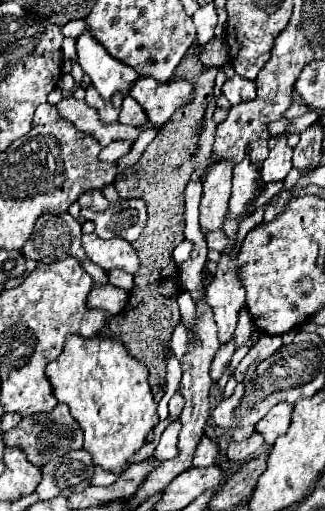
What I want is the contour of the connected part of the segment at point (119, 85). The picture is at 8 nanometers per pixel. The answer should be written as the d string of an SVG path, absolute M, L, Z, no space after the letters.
M88 29L76 39L76 61L82 71L90 75L92 85L104 99L110 99L116 91L128 95L132 81L138 79L138 73L122 61L114 59Z

